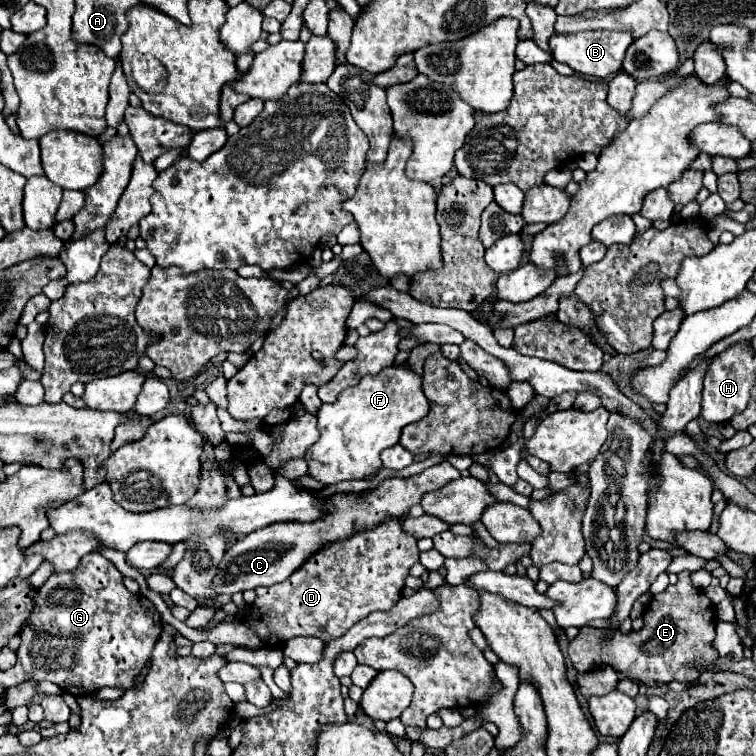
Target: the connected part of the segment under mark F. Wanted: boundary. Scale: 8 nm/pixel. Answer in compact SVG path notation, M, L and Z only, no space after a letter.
M388 366L376 376L364 376L360 384L346 388L334 404L318 410L320 438L306 452L310 476L322 484L342 480L362 480L382 468L380 452L400 440L402 428L422 420L430 412L430 402L422 392L422 376L406 366Z

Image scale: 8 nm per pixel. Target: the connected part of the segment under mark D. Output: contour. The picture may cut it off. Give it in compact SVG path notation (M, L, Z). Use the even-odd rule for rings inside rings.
M388 518L374 530L326 546L284 582L256 588L258 596L244 622L258 632L266 646L278 646L278 642L294 636L314 636L322 642L340 638L358 620L396 604L402 596L404 578L418 556L416 540L402 530L400 520Z

